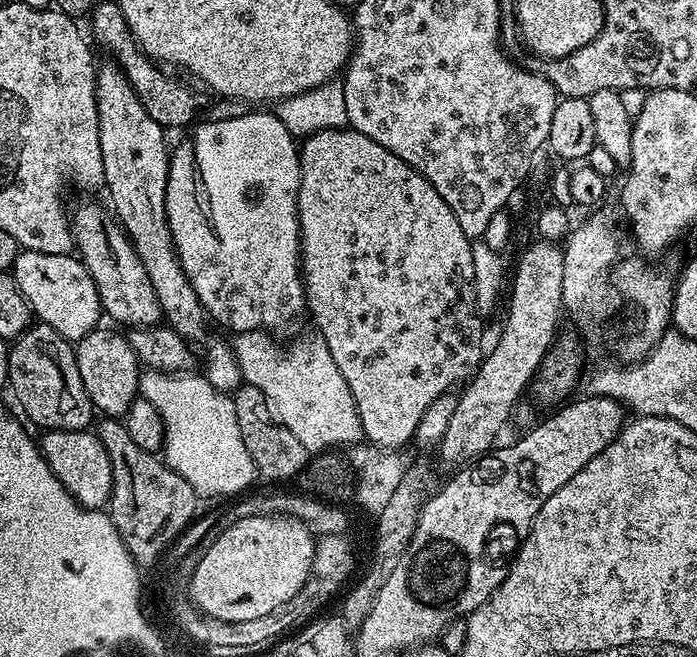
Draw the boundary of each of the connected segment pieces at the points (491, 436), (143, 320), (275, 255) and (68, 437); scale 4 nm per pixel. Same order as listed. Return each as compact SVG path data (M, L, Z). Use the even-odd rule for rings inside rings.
M539 238L533 239L533 244L521 254L516 260L516 273L511 273L510 284L512 280L512 293L508 296L508 317L504 320L504 329L500 332L500 337L496 340L496 345L492 348L492 353L485 355L480 361L480 367L476 369L476 373L473 374L472 379L467 381L463 385L462 391L456 396L456 405L454 406L454 415L450 417L450 422L446 426L446 434L442 434L438 445L438 453L440 452L440 460L446 467L452 468L451 470L459 469L461 466L467 465L469 462L475 461L477 458L484 455L485 452L491 452L496 440L500 436L500 431L508 424L508 419L512 416L512 411L516 408L516 403L520 400L520 395L524 392L524 387L529 387L529 384L533 381L536 373L540 369L540 363L544 361L544 355L548 353L552 345L556 343L558 339L558 333L556 333L556 327L560 324L560 316L562 320L562 313L564 312L564 299L562 298L562 278L564 277L564 249L559 243L551 240L542 240Z
M80 204L70 216L74 248L86 270L90 270L94 286L98 286L103 315L128 328L151 328L159 325L162 313L158 294L154 294L154 285L150 282L150 274L146 274L134 246L114 219L113 213L105 205L104 208L100 204Z
M247 110L241 117L228 114L225 120L208 120L205 124L197 123L191 129L192 137L173 147L168 161L168 181L166 182L166 218L172 241L176 247L178 258L182 262L182 270L194 286L194 294L202 302L204 311L213 321L216 320L226 327L232 328L233 333L259 332L280 328L287 320L295 316L304 316L306 301L304 299L304 277L300 266L300 219L298 218L298 190L300 189L300 153L297 137L286 130L277 118L275 111Z
M92 430L45 431L39 437L40 453L46 458L50 470L66 486L66 490L84 508L103 509L112 498L112 467L110 454L102 446L99 435Z

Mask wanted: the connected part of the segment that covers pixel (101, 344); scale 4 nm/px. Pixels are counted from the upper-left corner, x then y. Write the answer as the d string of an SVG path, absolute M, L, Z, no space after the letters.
M98 326L75 345L78 374L82 374L86 394L97 413L104 412L100 414L108 418L123 418L138 398L142 365L123 331L111 332L104 327Z

